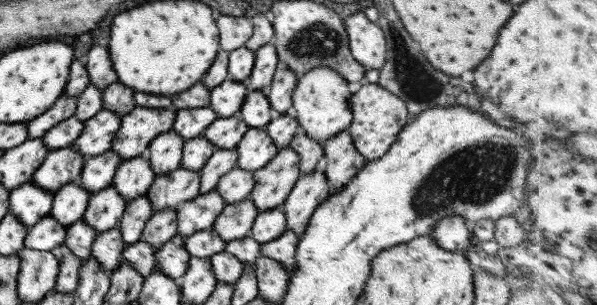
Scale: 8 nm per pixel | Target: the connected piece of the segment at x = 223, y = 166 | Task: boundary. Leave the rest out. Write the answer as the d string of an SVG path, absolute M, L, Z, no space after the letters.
M235 149L215 150L206 163L199 169L199 193L214 190L219 177L235 167L237 153Z

